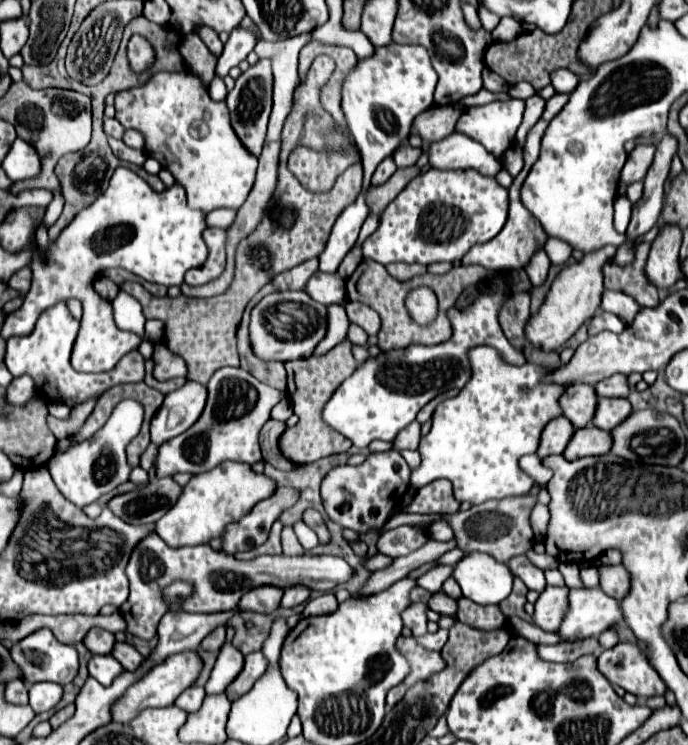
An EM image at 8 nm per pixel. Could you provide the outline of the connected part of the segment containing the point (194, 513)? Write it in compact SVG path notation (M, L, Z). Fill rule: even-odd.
M223 461L223 465L215 469L191 477L191 481L183 487L183 493L179 495L179 501L155 523L157 535L169 547L209 543L215 537L223 537L223 529L227 529L229 523L239 521L243 513L249 513L259 501L271 497L275 489L277 483L265 473L255 473L251 465Z

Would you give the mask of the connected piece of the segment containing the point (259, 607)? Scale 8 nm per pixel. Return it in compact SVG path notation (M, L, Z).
M261 585L259 589L249 589L241 601L239 607L243 611L259 611L259 613L269 613L279 607L283 597L283 589L275 589L275 585Z

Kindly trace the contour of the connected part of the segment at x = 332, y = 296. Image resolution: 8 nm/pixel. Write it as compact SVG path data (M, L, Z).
M317 271L311 281L307 281L305 289L303 289L313 301L319 301L323 305L331 305L331 303L339 303L345 299L345 281L333 273L321 273Z

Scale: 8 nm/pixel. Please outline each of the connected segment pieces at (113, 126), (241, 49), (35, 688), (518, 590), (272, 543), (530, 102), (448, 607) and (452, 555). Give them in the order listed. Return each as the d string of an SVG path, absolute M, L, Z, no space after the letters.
M103 117L103 129L105 129L105 135L115 137L115 139L121 139L125 131L117 119L109 119L109 117Z
M237 25L231 35L229 35L229 41L225 43L223 47L223 53L219 57L219 63L217 63L217 75L225 77L229 73L231 67L239 65L239 61L243 61L247 57L249 51L253 51L257 43L257 35L253 29L243 29L241 25Z
M33 683L29 687L29 705L35 713L53 709L63 697L63 687L55 683Z
M515 577L511 595L499 603L499 609L501 609L501 613L503 613L507 619L511 619L511 617L515 617L515 615L517 615L517 617L521 617L521 619L525 619L525 621L533 623L533 617L531 617L531 615L527 615L527 613L525 613L525 609L523 609L527 591L529 591L529 589L523 585L523 581L519 581L519 577Z
M275 521L273 527L271 527L271 533L269 533L269 537L267 537L267 541L265 541L263 545L259 545L259 547L255 547L255 549L251 549L251 551L235 553L235 557L237 557L237 559L253 559L253 557L265 555L265 553L267 553L267 555L279 555L279 553L281 553L281 539L279 539L281 529L283 529L283 525L281 525L279 521Z
M534 94L525 101L523 121L517 130L515 137L516 142L520 147L523 147L529 129L531 129L531 127L533 127L540 119L545 108L545 103L545 100L538 94Z
M443 591L433 593L433 597L429 599L427 605L429 605L433 611L441 613L441 615L455 615L455 613L457 613L457 601L451 599L449 595L445 595Z
M449 549L447 553L443 553L443 557L439 557L439 561L435 561L437 565L455 565L465 553L461 549Z

